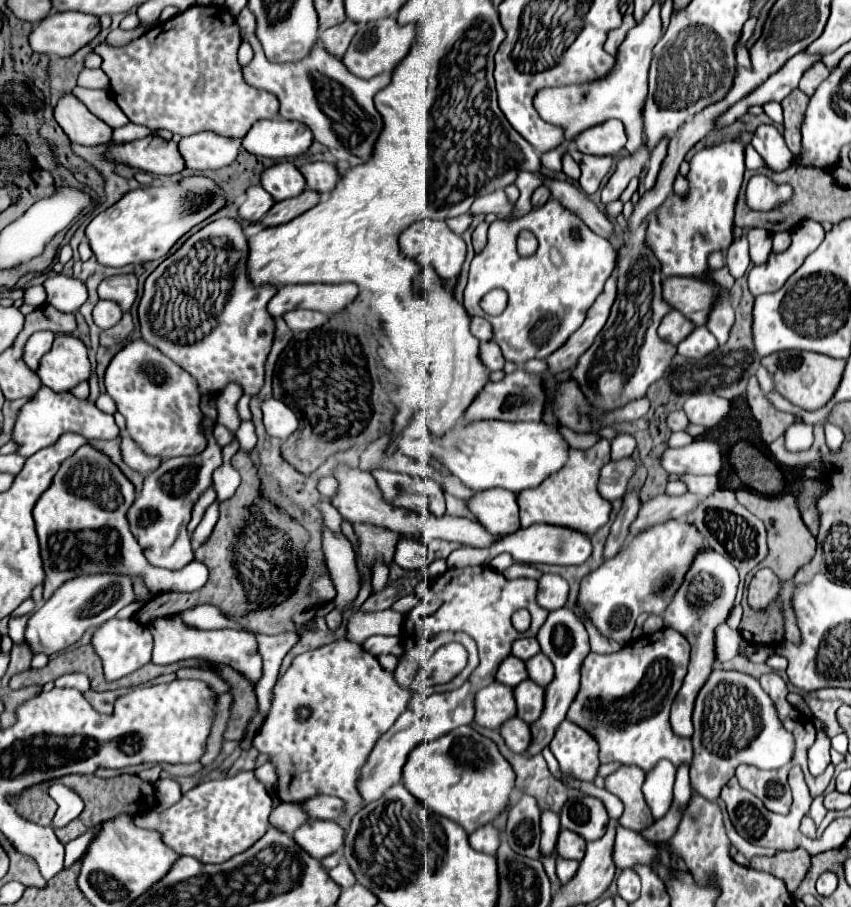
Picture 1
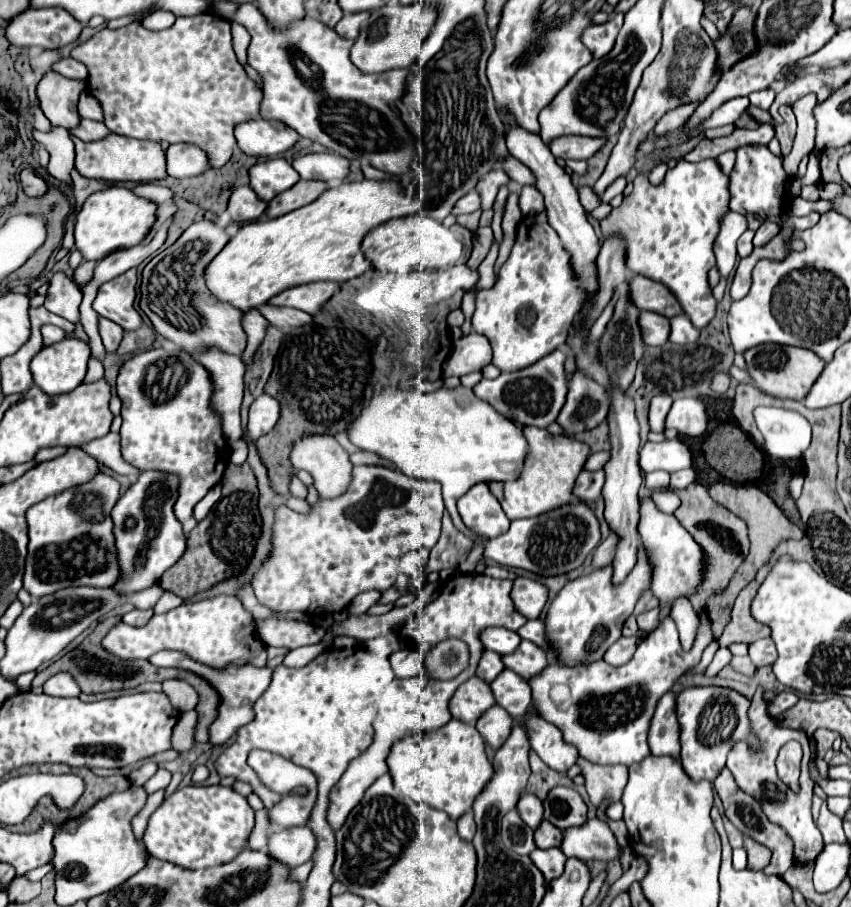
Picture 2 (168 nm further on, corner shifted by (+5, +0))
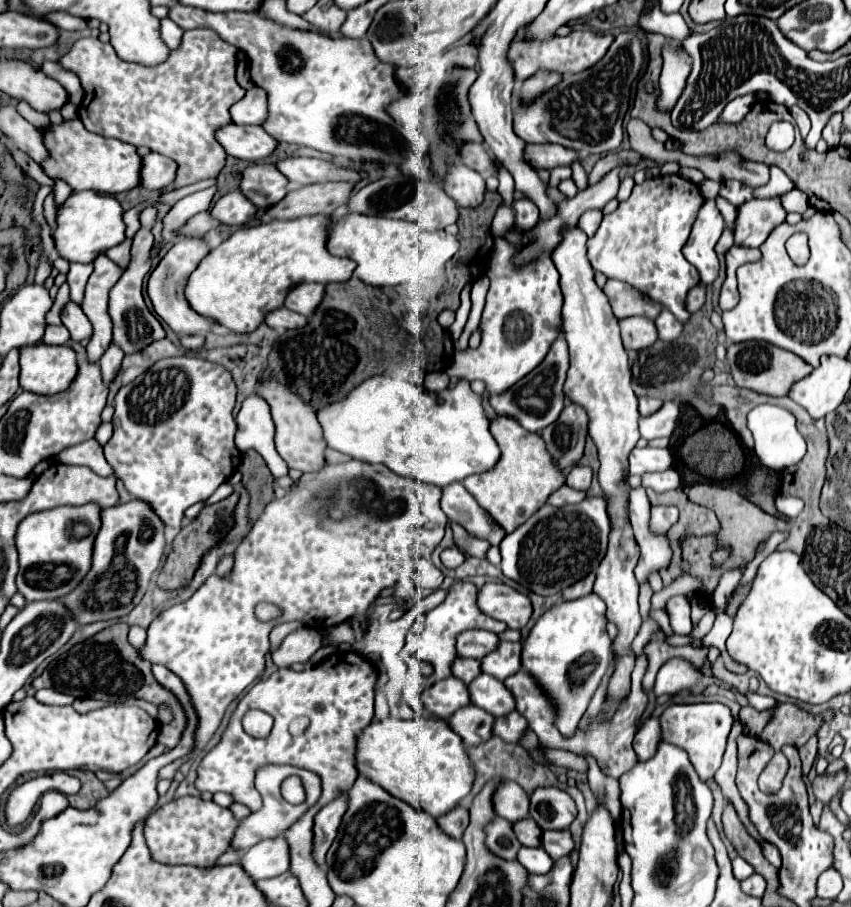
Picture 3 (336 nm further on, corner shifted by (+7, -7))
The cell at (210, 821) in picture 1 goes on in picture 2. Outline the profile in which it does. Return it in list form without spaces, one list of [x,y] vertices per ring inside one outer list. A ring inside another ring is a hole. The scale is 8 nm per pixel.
[[[188,785],[166,797],[166,801],[152,813],[142,843],[152,857],[186,869],[216,867],[232,861],[244,851],[244,843],[248,843],[252,827],[254,809],[248,805],[248,799],[232,787]]]

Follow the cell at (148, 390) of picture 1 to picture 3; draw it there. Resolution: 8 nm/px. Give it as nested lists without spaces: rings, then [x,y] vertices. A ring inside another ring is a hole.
[[[194,356],[158,360],[150,370],[132,380],[132,384],[122,386],[116,394],[116,412],[112,418],[114,434],[110,442],[104,444],[104,456],[116,478],[124,482],[126,490],[134,498],[150,504],[154,514],[162,518],[164,526],[178,530],[184,520],[184,510],[212,496],[214,490],[238,468],[242,454],[234,444],[234,400],[236,386],[230,372],[226,372],[224,366]]]

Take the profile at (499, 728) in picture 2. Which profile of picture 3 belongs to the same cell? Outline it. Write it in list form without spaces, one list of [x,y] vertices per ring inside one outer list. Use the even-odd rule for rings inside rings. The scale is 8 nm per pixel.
[[[466,706],[456,710],[456,714],[452,714],[452,718],[448,718],[446,722],[462,738],[464,746],[470,748],[486,742],[492,736],[494,716],[486,714],[486,710],[482,708]]]

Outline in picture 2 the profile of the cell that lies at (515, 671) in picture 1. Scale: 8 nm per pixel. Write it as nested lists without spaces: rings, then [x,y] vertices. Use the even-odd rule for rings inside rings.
[[[484,651],[482,659],[480,659],[480,665],[478,665],[478,671],[476,675],[488,683],[492,683],[492,679],[496,679],[500,675],[500,671],[504,671],[504,663],[502,663],[502,655],[496,655],[492,651]]]

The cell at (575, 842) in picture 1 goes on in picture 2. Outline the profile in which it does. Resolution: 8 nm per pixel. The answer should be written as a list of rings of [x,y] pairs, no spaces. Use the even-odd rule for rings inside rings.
[[[542,821],[542,825],[536,829],[534,837],[536,837],[536,845],[540,849],[552,849],[552,847],[560,847],[562,831],[558,827],[552,827],[552,823]]]

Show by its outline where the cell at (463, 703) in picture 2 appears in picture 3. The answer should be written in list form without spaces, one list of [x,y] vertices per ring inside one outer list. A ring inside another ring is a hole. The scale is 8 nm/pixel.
[[[448,676],[442,682],[434,682],[432,686],[428,686],[418,696],[418,702],[424,706],[428,714],[446,720],[458,708],[470,704],[470,694],[466,684],[458,682],[458,678],[454,676]]]

